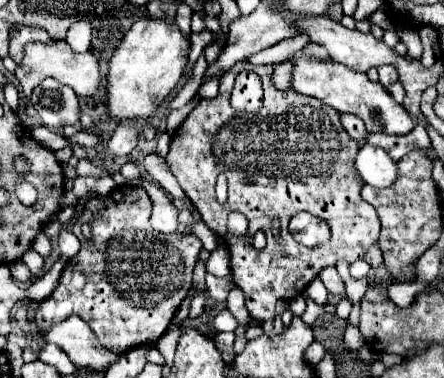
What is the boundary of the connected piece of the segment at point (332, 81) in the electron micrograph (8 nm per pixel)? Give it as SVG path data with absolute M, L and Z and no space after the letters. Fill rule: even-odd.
M302 50L294 54L292 62L296 66L294 68L294 78L292 78L292 88L296 92L318 98L324 104L328 104L328 106L332 106L340 112L356 114L366 124L368 132L408 134L416 126L414 120L410 118L410 114L406 114L406 110L390 96L390 92L380 82L370 82L364 72L354 72L354 70L334 62L334 60L322 62L314 56L304 54Z

